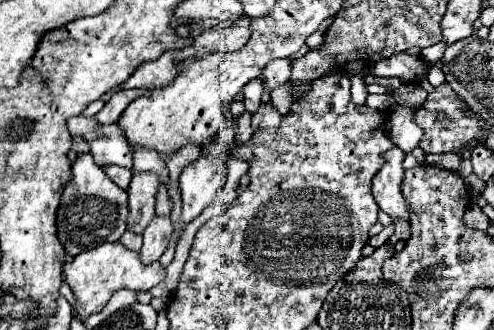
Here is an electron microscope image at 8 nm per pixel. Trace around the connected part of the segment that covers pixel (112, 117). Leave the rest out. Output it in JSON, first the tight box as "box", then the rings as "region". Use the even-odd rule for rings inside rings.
{"box":[95,88,145,126],"region":[[[137,88],[137,90],[119,90],[113,94],[113,98],[103,106],[103,110],[95,116],[95,120],[105,126],[105,124],[115,124],[119,120],[119,116],[123,114],[123,110],[127,108],[129,102],[133,102],[137,96],[145,94],[143,88]]]}

